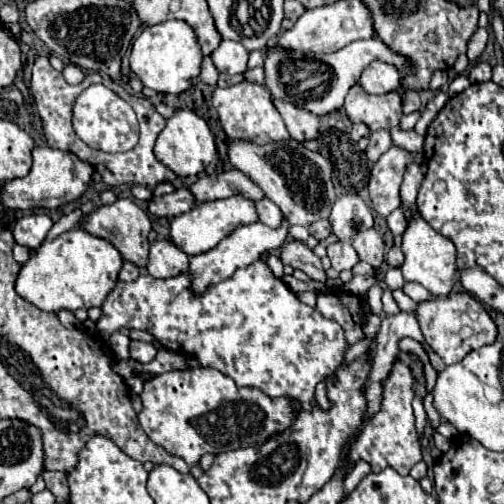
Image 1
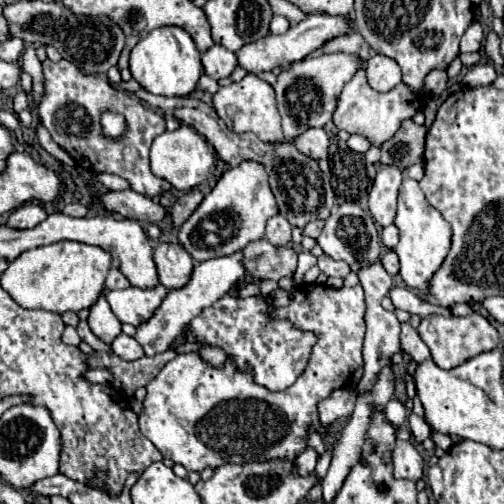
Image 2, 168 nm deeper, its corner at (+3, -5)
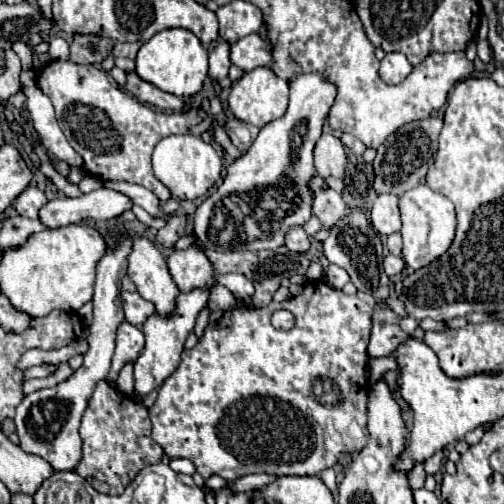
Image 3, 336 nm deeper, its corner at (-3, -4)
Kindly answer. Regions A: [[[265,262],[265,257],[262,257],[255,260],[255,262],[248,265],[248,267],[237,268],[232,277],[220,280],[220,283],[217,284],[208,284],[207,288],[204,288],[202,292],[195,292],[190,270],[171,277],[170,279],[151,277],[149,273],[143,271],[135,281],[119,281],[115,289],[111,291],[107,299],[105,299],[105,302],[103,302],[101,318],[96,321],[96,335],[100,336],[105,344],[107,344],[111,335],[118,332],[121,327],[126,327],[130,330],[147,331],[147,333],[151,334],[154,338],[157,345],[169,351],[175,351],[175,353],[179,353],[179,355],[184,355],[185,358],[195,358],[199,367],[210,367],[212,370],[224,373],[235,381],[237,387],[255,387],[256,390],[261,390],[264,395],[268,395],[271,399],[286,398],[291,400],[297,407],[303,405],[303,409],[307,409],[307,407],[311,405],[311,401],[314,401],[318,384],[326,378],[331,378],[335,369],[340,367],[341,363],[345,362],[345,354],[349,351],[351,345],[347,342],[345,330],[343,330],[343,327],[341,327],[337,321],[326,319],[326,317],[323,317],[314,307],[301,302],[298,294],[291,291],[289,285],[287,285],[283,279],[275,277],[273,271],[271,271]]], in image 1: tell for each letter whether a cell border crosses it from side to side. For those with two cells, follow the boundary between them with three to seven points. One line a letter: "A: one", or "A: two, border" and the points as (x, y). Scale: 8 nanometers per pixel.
A: one

